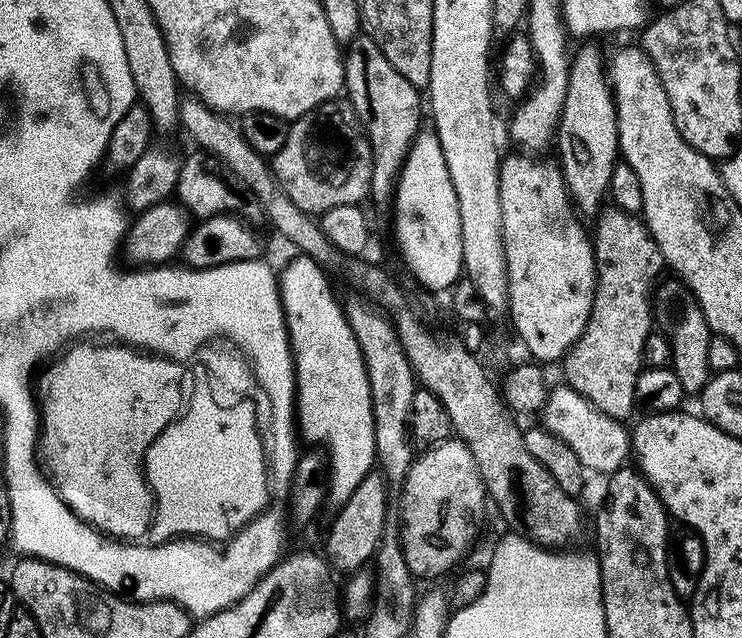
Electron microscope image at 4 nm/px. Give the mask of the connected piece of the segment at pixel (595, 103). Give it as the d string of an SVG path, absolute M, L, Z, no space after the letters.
M597 43L583 44L586 45L580 47L577 53L576 51L573 53L569 63L567 94L565 104L561 108L559 125L555 130L554 147L560 151L558 157L560 173L564 176L564 184L568 187L573 205L581 213L592 211L595 213L605 203L603 200L606 200L606 193L610 189L610 178L614 174L614 166L620 156L620 131L616 121L616 97L608 81L606 62L605 60L603 62L599 48L594 45Z

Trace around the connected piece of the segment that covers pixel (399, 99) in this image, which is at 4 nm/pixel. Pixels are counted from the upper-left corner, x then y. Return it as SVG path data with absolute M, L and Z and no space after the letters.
M361 34L353 38L346 46L343 58L346 96L354 106L368 140L371 142L372 170L369 199L371 204L373 203L377 207L377 214L387 217L391 213L391 204L395 197L395 186L400 171L404 166L404 160L408 156L412 142L422 126L418 108L420 96L422 100L422 92L421 89L416 88L410 82L406 82L406 78L402 78L402 74L398 74L398 70L394 70L394 66L390 66L386 54L382 54L382 50L378 50L378 42L374 42L366 35Z

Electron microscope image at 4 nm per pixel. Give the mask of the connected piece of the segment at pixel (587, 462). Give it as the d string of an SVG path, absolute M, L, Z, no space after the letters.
M567 386L553 387L548 393L548 399L544 401L543 414L542 427L562 438L562 442L566 442L566 446L578 454L578 462L582 462L589 473L611 474L625 467L627 460L624 459L630 456L629 429L624 429L625 425L621 421L602 414L574 389Z

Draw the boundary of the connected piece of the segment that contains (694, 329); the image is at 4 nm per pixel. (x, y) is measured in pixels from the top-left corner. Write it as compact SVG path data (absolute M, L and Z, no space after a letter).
M671 279L664 285L661 283L651 297L652 319L655 327L661 328L665 338L668 339L668 348L672 351L670 366L674 374L678 374L678 382L682 382L682 390L685 394L698 394L706 386L712 372L708 353L714 333L706 322L695 294L679 279Z

